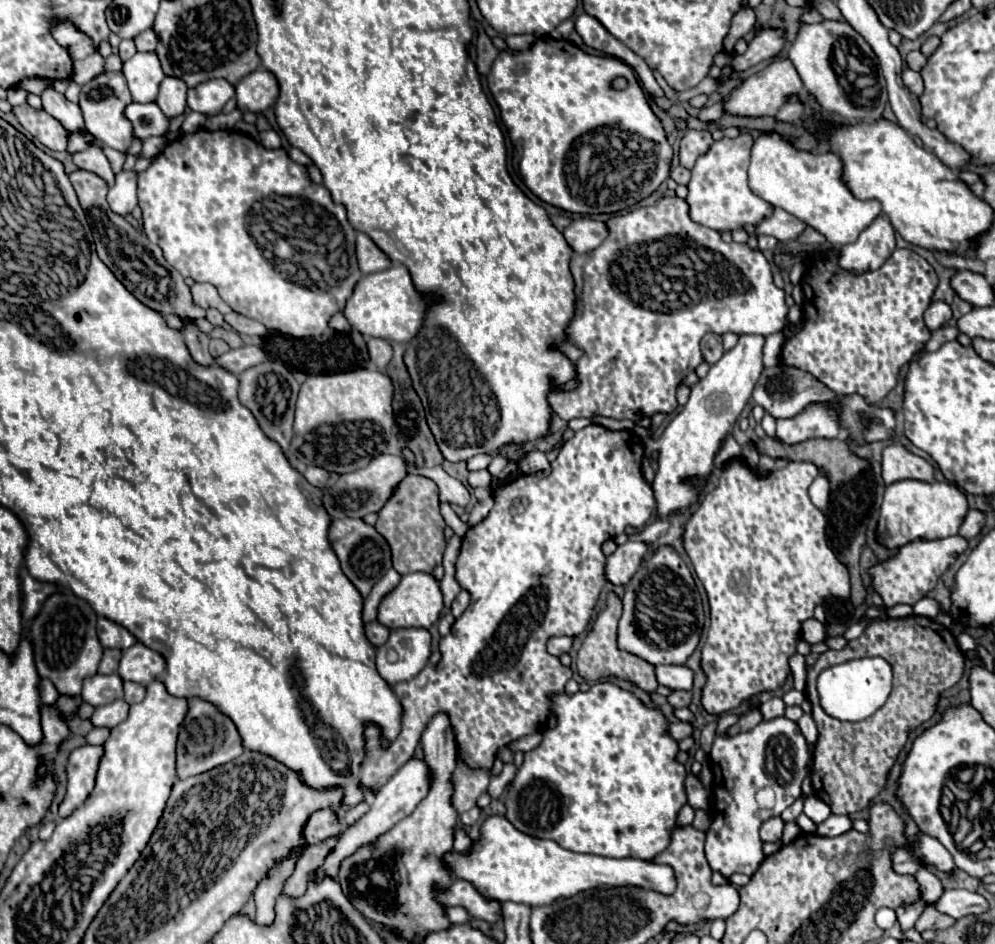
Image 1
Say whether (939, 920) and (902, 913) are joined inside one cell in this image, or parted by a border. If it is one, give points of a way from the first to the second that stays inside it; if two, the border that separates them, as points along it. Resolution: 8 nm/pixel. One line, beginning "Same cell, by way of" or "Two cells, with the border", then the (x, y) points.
Two cells, with the border (914, 928), (915, 924), (917, 923), (918, 917), (921, 914), (923, 914), (923, 910), (925, 910), (925, 908), (929, 904)

